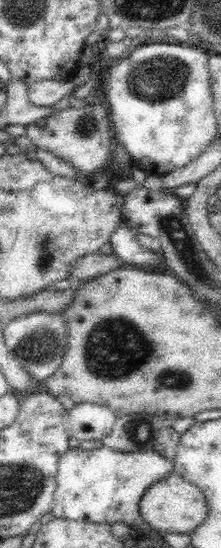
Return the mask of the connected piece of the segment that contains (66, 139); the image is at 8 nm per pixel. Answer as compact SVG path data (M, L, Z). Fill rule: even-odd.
M102 96L93 105L84 104L79 108L69 106L53 111L43 119L25 125L25 128L26 137L37 147L51 151L53 155L71 163L81 175L88 176L101 171L111 161L113 129L108 106Z

